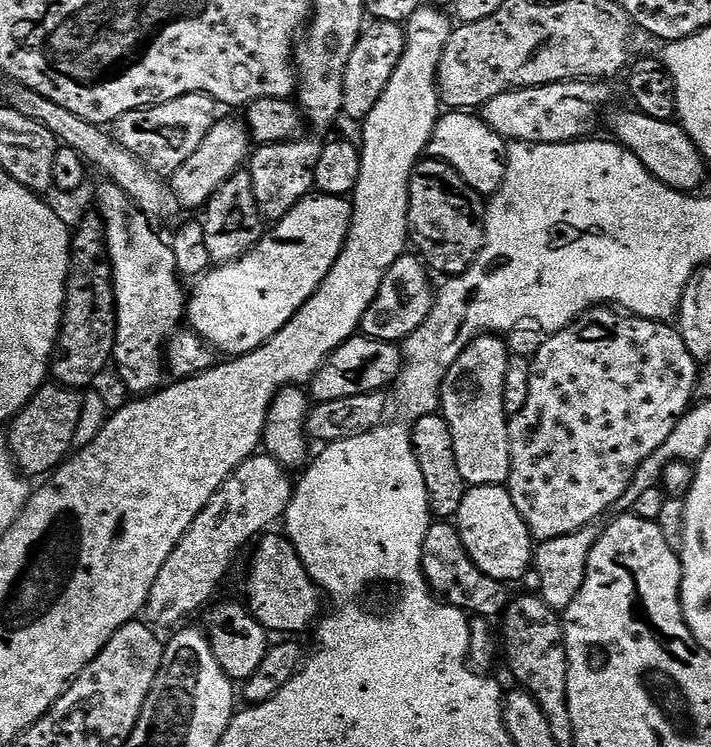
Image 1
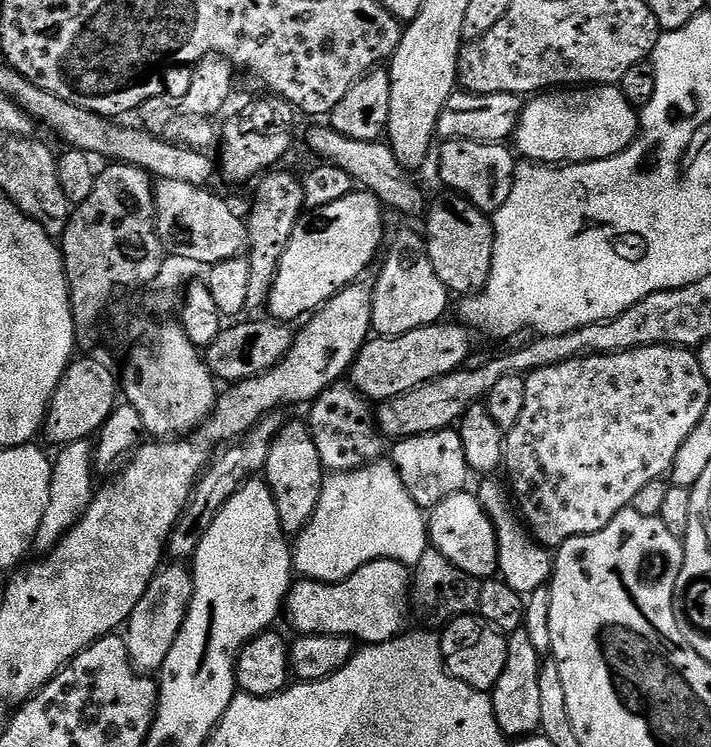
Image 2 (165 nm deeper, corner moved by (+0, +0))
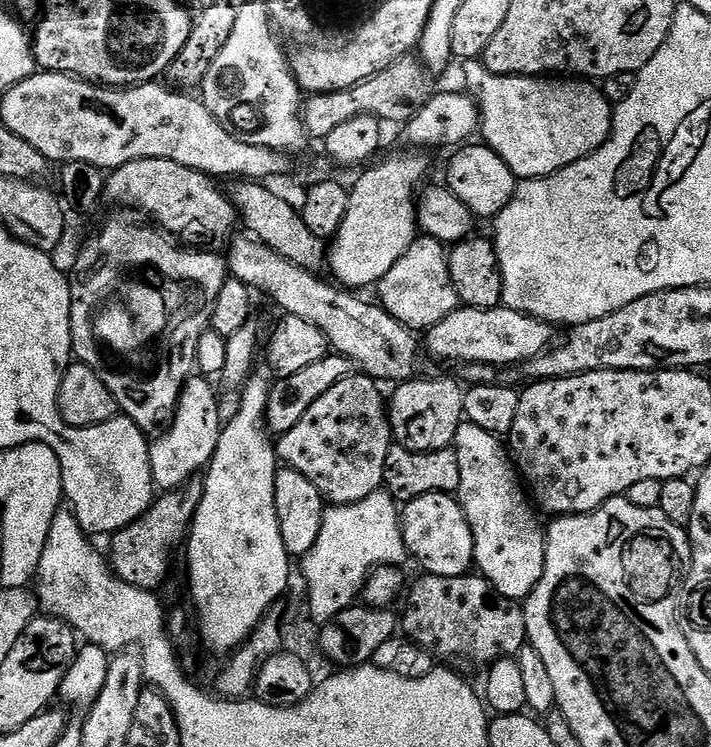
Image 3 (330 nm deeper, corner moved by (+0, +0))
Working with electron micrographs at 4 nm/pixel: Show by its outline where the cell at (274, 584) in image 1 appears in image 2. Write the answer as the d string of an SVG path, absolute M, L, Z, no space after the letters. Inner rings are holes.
M392 559L372 560L341 581L320 581L307 578L295 581L285 600L284 614L294 632L305 636L334 634L348 636L363 645L390 641L405 631L406 616L410 614L411 573L409 567Z

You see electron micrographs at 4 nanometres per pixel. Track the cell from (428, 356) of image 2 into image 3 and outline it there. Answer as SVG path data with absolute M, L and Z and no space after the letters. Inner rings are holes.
M461 306L446 318L442 318L442 322L438 322L438 326L427 329L428 344L426 340L426 352L427 355L429 352L436 360L449 360L450 363L456 364L455 366L466 364L495 364L497 366L516 364L516 366L520 366L523 365L524 361L534 358L553 347L552 332L554 332L553 325L533 316L527 316L527 314L518 310L510 310L501 306L492 308L487 312L486 310Z

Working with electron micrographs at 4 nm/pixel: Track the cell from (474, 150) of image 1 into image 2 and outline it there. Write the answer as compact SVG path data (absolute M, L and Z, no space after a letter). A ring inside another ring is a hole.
M445 140L439 148L440 180L448 187L445 189L465 196L474 206L478 206L478 210L486 214L494 214L500 209L502 202L510 198L518 163L511 147L504 144L470 142L469 140Z

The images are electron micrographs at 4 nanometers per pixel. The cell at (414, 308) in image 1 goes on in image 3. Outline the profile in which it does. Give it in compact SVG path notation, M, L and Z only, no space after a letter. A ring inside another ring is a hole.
M423 234L417 235L410 250L406 250L406 254L402 254L402 258L398 258L398 262L390 266L390 270L386 270L386 274L380 279L378 291L380 307L413 330L427 330L438 326L442 318L461 307L458 294L454 290L454 282L450 282L450 266L445 245Z

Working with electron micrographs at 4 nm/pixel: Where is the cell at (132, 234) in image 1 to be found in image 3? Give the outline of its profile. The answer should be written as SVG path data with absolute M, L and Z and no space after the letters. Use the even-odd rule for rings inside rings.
M204 378L188 381L180 395L176 417L171 425L159 433L150 444L150 470L152 483L157 489L171 490L182 487L188 480L199 477L214 458L222 427L220 420L220 400L216 392Z

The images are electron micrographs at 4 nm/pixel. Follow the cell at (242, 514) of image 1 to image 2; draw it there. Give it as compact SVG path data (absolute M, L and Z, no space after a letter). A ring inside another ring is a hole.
M172 562L161 567L150 582L146 594L142 594L142 602L134 606L134 614L130 614L122 635L126 642L126 650L130 662L141 674L159 673L166 662L166 654L170 654L170 646L174 646L174 638L182 630L182 622L188 613L188 603L192 597L192 574L183 563Z

